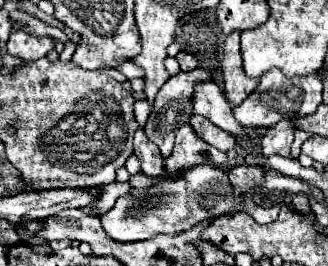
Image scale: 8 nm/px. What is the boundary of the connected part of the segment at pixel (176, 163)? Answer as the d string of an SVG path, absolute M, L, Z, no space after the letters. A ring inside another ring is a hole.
M185 123L177 131L173 153L171 153L171 157L165 159L165 169L173 175L181 169L201 165L201 163L209 163L209 165L215 165L215 167L225 167L227 161L229 159L225 157L223 151L207 145L203 139L197 137L193 127L189 123Z

